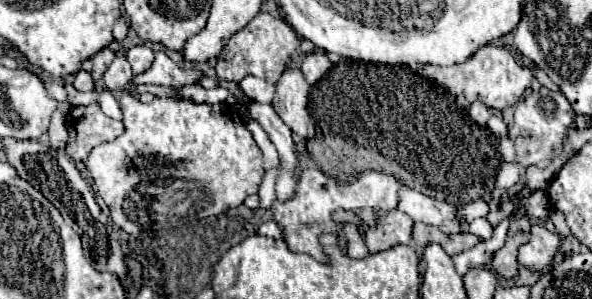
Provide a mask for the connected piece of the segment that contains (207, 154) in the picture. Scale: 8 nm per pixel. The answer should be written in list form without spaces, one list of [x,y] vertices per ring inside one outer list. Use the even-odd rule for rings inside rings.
[[[117,55],[103,75],[107,89],[121,91],[119,107],[123,111],[125,133],[113,143],[93,147],[85,165],[93,177],[97,193],[109,207],[115,225],[133,235],[145,229],[169,229],[183,225],[185,221],[221,215],[223,211],[241,205],[249,195],[257,193],[265,175],[263,155],[243,119],[231,105],[197,105],[191,101],[175,101],[171,97],[155,97],[151,103],[141,103],[137,93],[129,87],[129,73],[131,67],[127,59]]]

